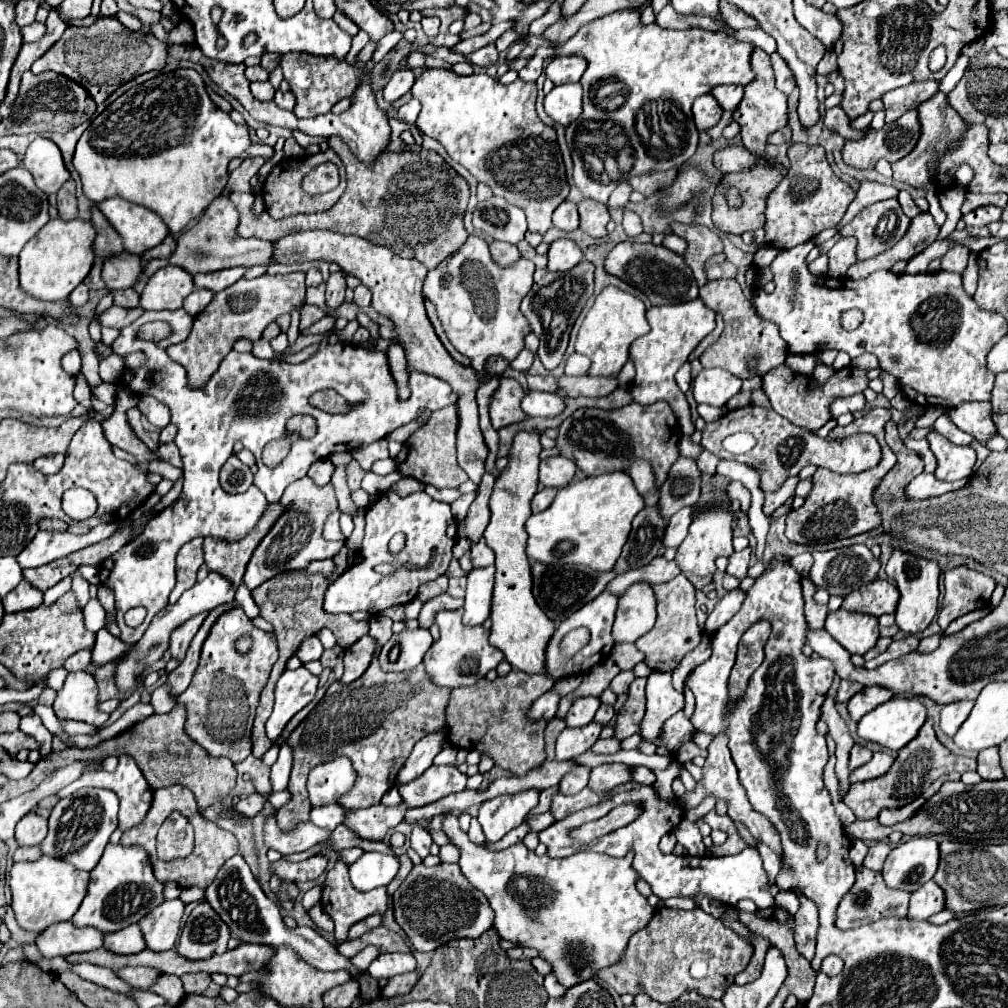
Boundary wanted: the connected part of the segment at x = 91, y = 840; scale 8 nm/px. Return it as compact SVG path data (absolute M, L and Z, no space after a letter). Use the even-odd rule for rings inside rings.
M80 789L74 795L60 799L48 819L48 835L40 843L44 855L72 863L76 869L92 871L108 845L110 835L118 825L118 795L106 789Z

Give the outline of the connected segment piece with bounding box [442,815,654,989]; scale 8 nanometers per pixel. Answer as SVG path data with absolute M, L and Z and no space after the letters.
M444 815L444 833L450 837L454 845L460 847L460 869L464 877L480 889L494 909L494 929L500 937L518 943L520 947L532 947L552 965L552 975L562 983L562 987L574 987L582 981L594 979L600 969L614 965L622 951L626 951L626 943L630 937L646 927L652 919L654 909L648 905L646 897L636 889L638 873L630 867L630 859L616 859L610 855L582 851L564 859L552 859L548 855L538 857L524 843L516 843L504 851L488 851L480 845L474 845L468 835L460 829L458 817Z

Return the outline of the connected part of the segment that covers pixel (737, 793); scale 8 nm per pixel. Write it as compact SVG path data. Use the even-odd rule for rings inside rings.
M716 735L712 745L710 745L710 755L706 757L706 767L702 767L702 779L696 781L696 789L694 791L686 791L680 801L685 809L688 811L697 807L703 799L706 799L708 795L716 797L716 801L726 801L728 803L728 815L734 819L734 821L742 821L748 831L762 843L766 843L778 857L780 857L780 863L784 863L784 855L782 855L782 843L780 843L780 835L778 831L772 827L770 819L766 819L762 813L754 811L750 807L750 801L746 799L746 789L742 787L740 779L738 779L738 769L730 757L730 751L728 751L728 739L726 735Z

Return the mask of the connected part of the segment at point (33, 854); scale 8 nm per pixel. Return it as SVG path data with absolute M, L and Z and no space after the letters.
M18 847L18 851L14 853L14 861L34 861L40 855L42 853L38 847Z

